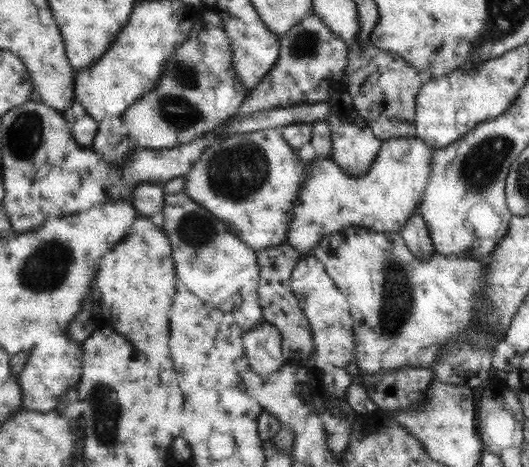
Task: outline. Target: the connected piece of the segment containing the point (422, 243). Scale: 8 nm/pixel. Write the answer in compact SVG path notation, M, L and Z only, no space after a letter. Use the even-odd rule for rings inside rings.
M416 210L400 230L405 245L417 258L429 258L436 252L423 217Z

